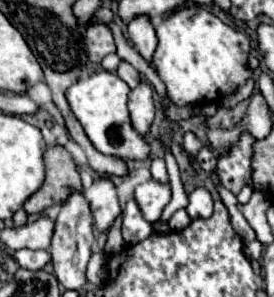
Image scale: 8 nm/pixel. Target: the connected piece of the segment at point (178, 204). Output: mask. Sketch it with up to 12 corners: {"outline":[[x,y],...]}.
{"outline":[[167,144],[163,160],[167,164],[171,202],[160,220],[169,221],[179,209],[186,208],[188,197],[179,178],[177,160]]}

